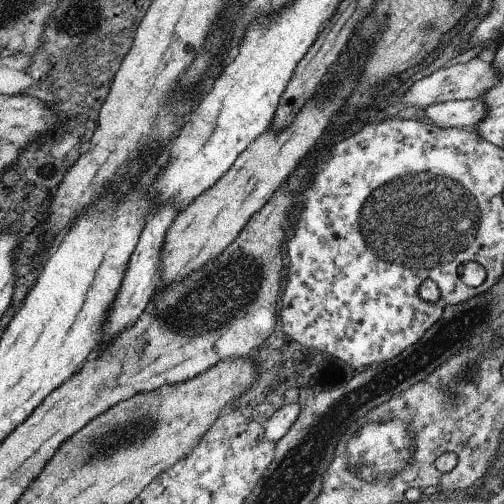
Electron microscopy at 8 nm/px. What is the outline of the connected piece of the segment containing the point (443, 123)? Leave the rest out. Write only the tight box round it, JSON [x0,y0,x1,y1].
[425,97,488,128]

